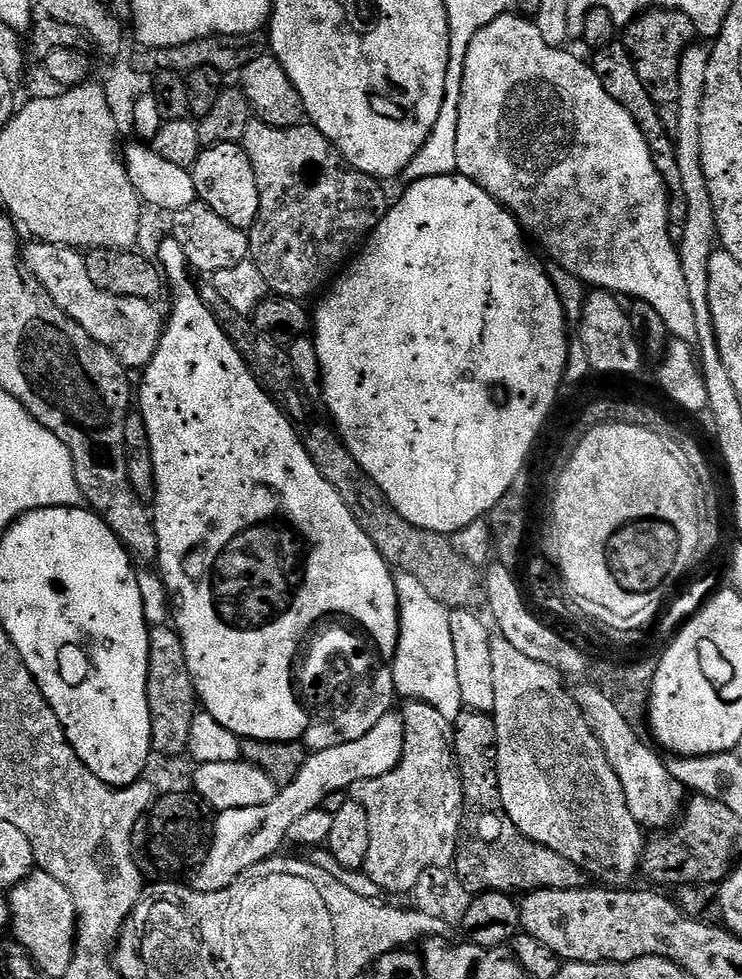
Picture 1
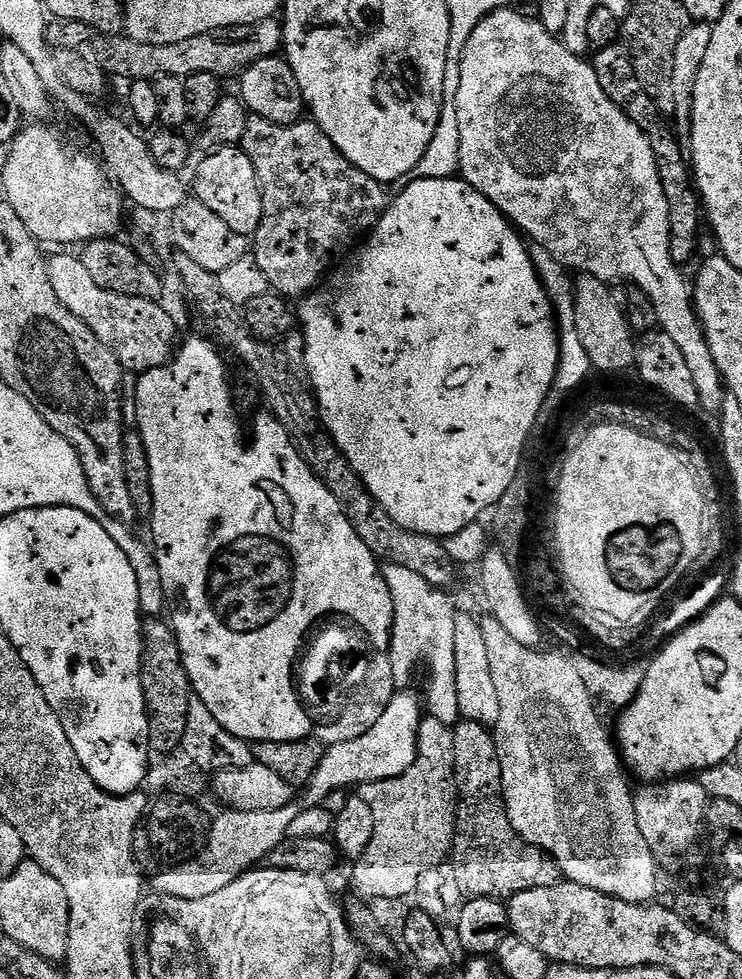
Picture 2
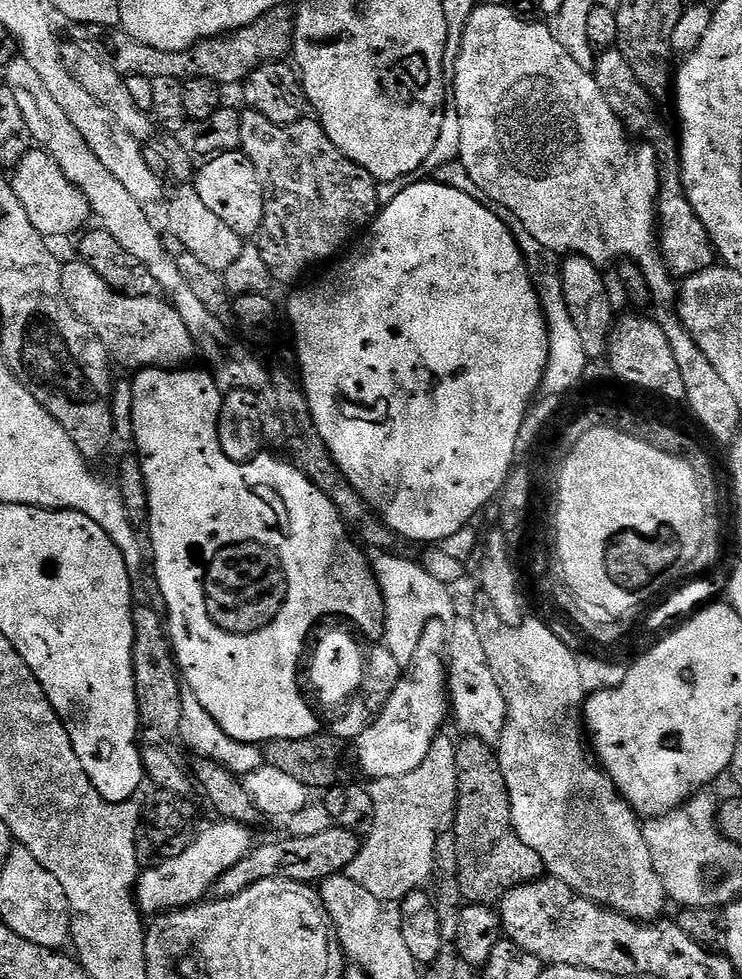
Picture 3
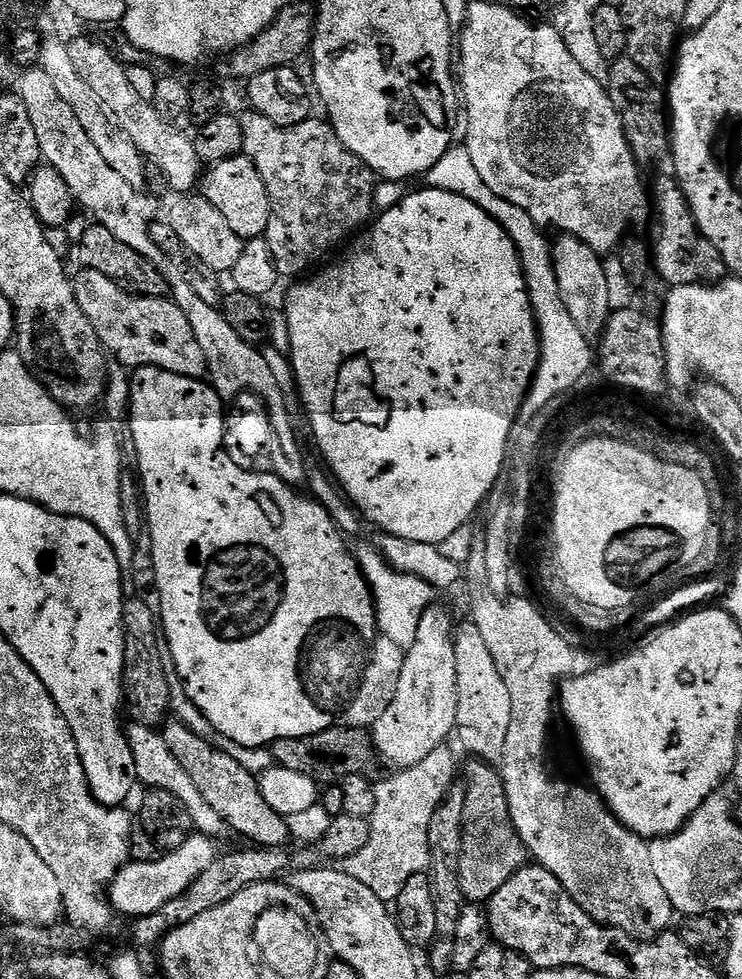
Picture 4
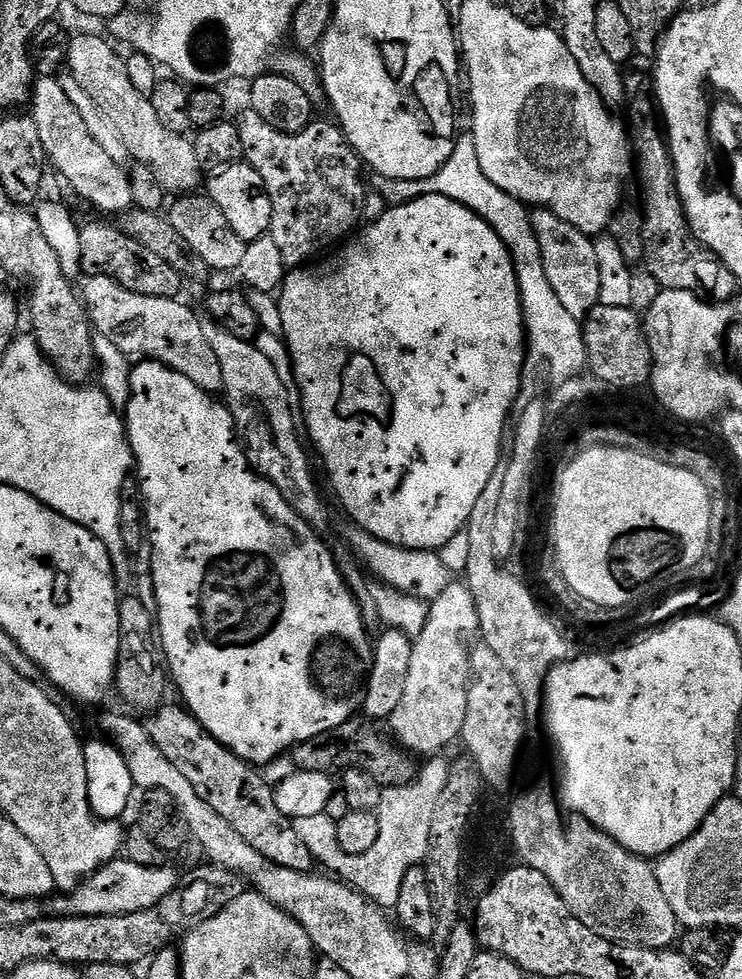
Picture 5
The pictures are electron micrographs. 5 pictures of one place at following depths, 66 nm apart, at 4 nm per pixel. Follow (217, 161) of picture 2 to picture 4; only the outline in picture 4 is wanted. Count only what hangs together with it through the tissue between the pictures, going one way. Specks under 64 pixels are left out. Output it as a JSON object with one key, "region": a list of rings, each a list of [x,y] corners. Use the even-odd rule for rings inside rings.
{"region":[[[231,156],[211,165],[202,176],[202,195],[210,202],[210,206],[214,206],[214,210],[221,212],[222,218],[226,218],[234,234],[238,234],[243,240],[258,240],[263,237],[270,222],[272,203],[266,182],[262,182],[262,174],[258,174],[254,162],[247,156]]]}

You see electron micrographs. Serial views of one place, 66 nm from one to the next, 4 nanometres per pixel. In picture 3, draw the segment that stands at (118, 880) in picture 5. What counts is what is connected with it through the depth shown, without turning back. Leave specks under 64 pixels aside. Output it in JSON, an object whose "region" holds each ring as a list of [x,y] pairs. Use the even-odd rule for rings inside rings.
{"region":[[[224,820],[201,831],[182,854],[161,859],[139,873],[134,889],[134,899],[141,913],[167,914],[173,910],[190,908],[199,904],[213,891],[220,875],[240,862],[254,847],[253,829],[246,824]]]}

